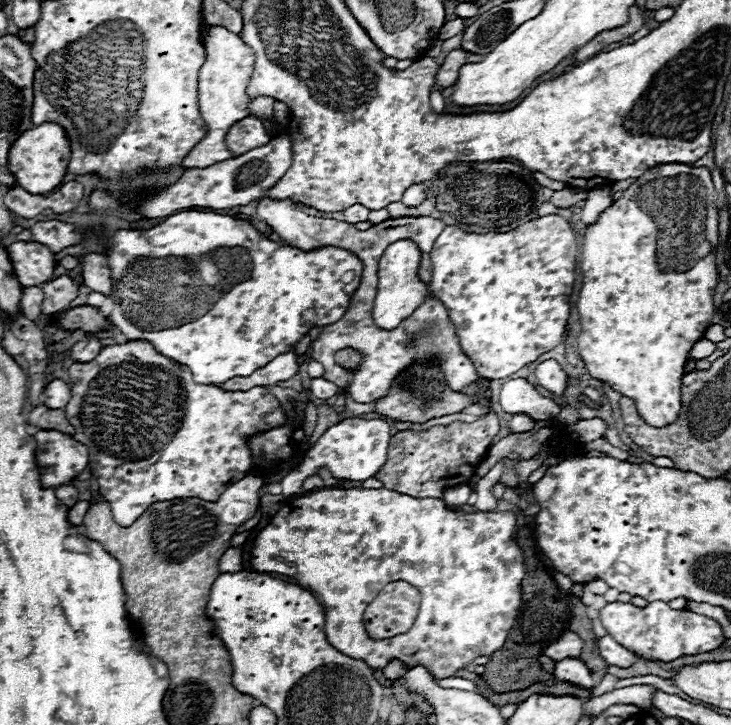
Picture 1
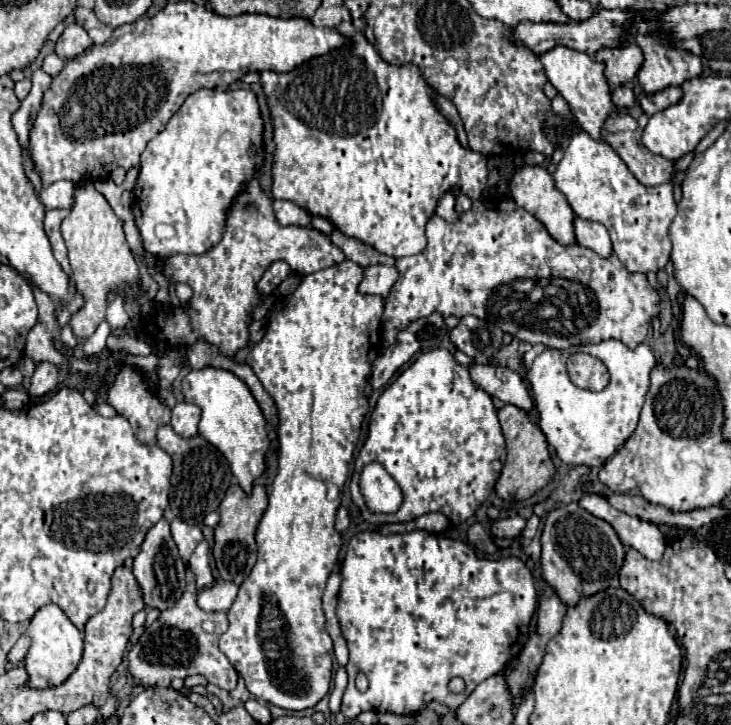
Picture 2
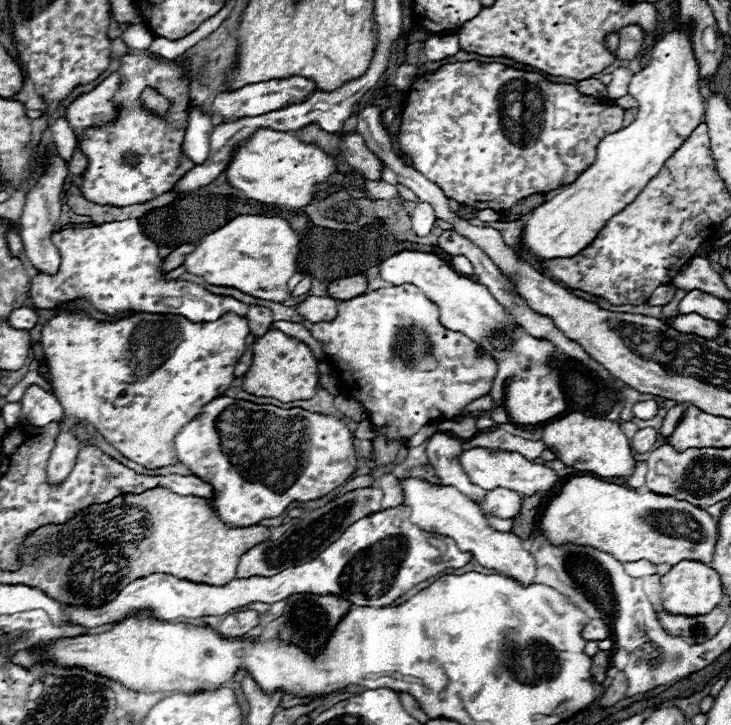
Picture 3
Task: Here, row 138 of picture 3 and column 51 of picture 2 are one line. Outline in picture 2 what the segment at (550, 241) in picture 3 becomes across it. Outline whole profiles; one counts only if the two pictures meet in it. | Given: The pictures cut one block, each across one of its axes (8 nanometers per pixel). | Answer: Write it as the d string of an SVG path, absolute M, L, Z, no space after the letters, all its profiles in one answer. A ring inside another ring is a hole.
M46 604L42 606L30 620L28 630L30 638L30 650L24 660L26 670L28 670L28 682L36 688L44 686L58 686L76 670L80 658L82 658L82 632L68 620L68 616L60 610L56 604Z

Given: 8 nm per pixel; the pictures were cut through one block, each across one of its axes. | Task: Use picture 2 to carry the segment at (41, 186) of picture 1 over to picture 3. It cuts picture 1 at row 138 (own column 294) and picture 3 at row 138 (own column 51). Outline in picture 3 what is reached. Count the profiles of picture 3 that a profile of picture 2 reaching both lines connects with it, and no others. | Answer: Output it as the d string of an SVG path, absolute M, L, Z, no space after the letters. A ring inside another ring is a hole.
M140 54L124 56L118 74L122 74L122 88L116 94L120 116L108 128L92 128L86 132L82 152L88 156L90 164L80 178L80 190L84 198L94 204L124 208L132 204L144 204L170 192L178 178L194 168L194 162L190 162L182 152L190 96L188 84L178 80L178 70L158 62L150 54ZM146 86L152 86L166 98L174 100L168 122L146 112L142 102L138 102L138 94Z

